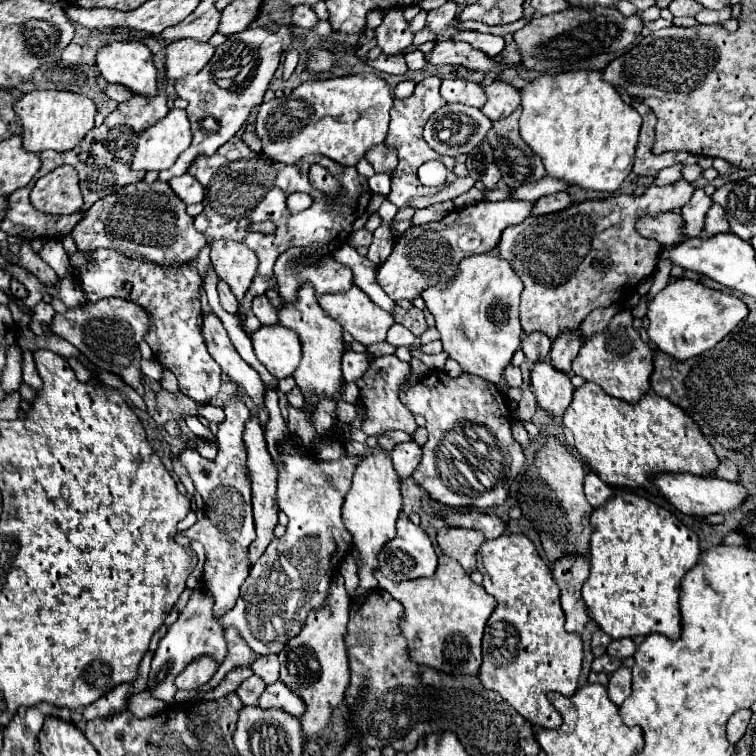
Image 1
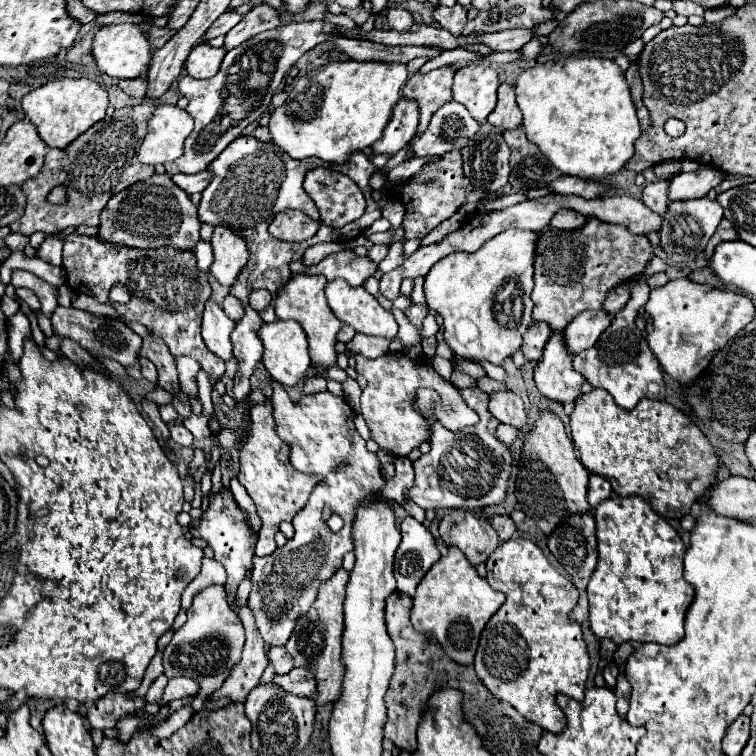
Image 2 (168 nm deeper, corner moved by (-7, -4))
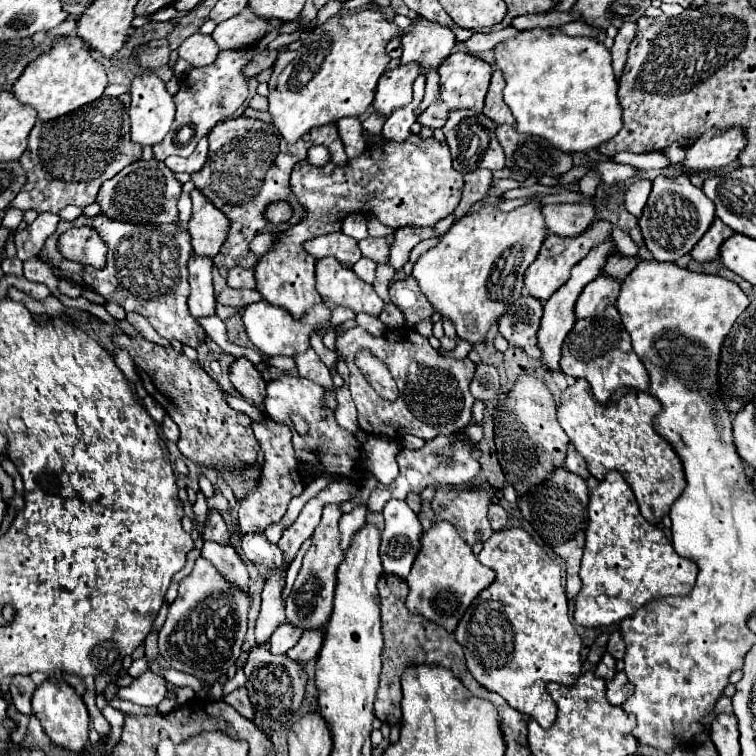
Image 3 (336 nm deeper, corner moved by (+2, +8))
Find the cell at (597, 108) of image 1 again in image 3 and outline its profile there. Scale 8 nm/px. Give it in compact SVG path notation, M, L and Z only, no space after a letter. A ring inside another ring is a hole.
M536 28L500 42L494 50L496 66L506 78L504 102L516 118L518 132L540 136L572 154L594 150L622 130L618 82L604 44L586 36L566 36L558 28Z

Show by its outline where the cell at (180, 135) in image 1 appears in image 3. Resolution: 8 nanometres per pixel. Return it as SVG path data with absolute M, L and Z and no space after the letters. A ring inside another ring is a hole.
M146 70L142 76L136 76L132 80L130 96L132 96L132 104L130 104L128 114L130 114L130 124L132 124L132 142L140 146L160 144L174 122L174 100L168 94L164 82Z

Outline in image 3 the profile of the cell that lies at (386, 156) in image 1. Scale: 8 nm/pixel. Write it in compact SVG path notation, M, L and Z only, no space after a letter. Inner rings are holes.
M414 64L398 66L396 70L388 70L376 88L374 98L374 110L388 120L394 110L404 108L412 100L412 86L418 78L420 68L414 68Z

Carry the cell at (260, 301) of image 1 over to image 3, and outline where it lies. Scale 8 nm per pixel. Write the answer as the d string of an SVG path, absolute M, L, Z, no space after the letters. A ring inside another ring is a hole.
M234 268L234 272L230 272L230 276L228 276L228 286L230 288L248 288L248 290L254 290L256 288L254 270Z

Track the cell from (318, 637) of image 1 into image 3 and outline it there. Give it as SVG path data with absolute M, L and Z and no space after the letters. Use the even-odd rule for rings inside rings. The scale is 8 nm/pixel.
M328 504L322 512L322 520L318 528L314 530L312 546L304 556L302 568L298 572L298 578L294 582L292 594L286 600L286 622L306 630L318 630L324 628L332 614L332 598L334 598L334 586L336 586L336 568L344 558L344 552L338 548L338 520L342 512L338 504Z

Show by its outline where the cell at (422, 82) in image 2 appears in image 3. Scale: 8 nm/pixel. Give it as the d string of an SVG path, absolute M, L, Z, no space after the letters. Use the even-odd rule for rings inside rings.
M418 16L416 22L420 24L402 38L402 64L418 64L420 68L438 70L442 60L452 54L456 36L450 28L428 22L422 16Z

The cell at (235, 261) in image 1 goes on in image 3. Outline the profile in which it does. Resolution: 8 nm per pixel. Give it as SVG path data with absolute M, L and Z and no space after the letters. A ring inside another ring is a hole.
M192 192L192 220L188 224L188 232L192 236L192 248L198 256L214 258L222 244L226 242L230 230L230 220L210 204L202 192Z

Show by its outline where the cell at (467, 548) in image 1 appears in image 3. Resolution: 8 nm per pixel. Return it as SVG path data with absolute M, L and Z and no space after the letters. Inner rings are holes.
M438 488L432 500L432 510L438 520L450 522L460 538L474 546L476 542L486 542L492 536L488 522L488 506L492 502L494 490L456 490L456 488Z

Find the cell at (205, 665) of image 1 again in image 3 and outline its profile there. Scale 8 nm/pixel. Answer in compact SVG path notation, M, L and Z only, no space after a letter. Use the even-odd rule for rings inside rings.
M146 670L128 688L120 688L116 696L138 706L158 706L164 700L166 692L168 692L166 678L162 674Z

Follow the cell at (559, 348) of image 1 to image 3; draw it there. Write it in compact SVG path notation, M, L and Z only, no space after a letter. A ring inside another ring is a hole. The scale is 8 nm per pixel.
M598 276L578 296L576 306L574 306L576 318L584 320L590 316L602 314L608 306L612 306L616 302L618 292L620 292L620 282L608 280L606 276Z

